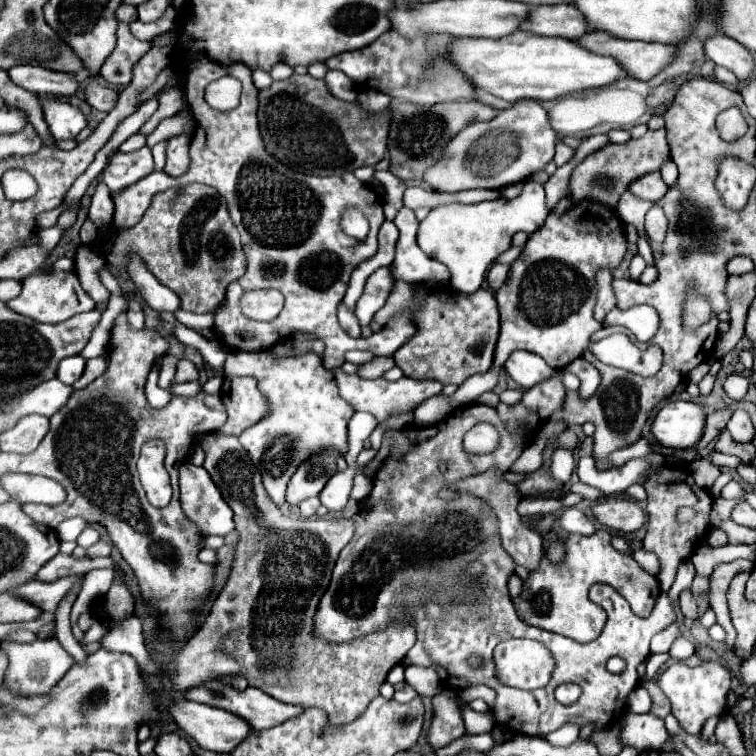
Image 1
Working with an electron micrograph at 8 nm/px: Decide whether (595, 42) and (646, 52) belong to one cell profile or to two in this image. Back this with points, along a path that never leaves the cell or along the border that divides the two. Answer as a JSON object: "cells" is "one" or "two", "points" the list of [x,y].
{"cells":"one","points":[[620,47]]}

